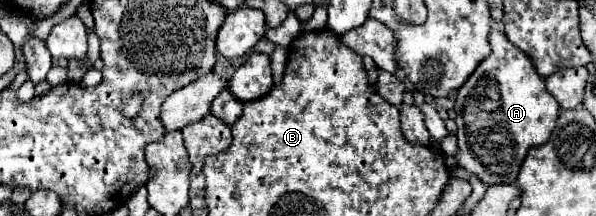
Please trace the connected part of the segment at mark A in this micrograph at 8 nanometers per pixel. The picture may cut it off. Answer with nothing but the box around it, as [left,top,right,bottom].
[449,29,561,185]

